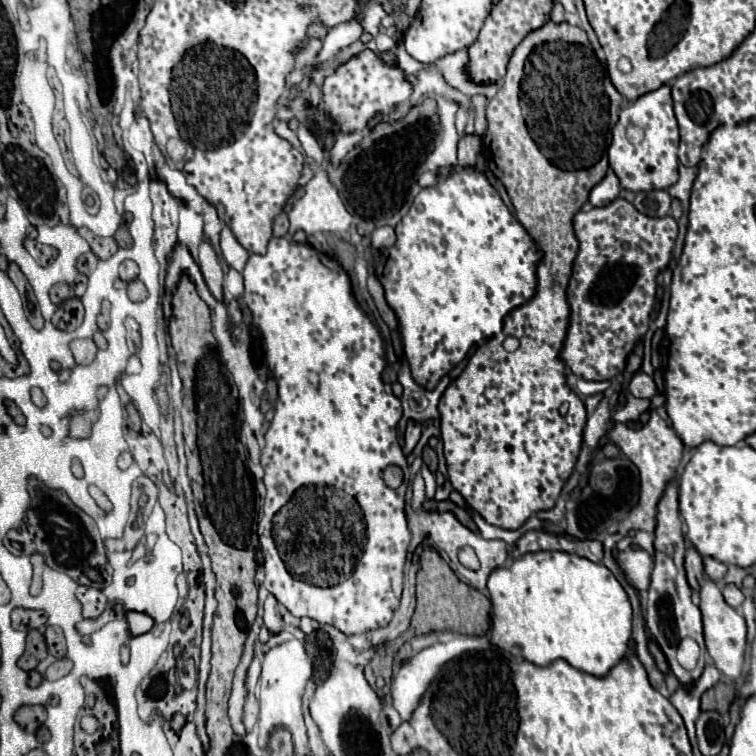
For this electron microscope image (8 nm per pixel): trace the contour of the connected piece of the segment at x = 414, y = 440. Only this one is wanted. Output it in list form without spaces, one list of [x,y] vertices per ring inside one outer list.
[[[408,424],[408,428],[406,428],[406,434],[404,434],[404,454],[408,456],[412,450],[414,450],[414,446],[418,444],[418,440],[420,440],[420,424]]]

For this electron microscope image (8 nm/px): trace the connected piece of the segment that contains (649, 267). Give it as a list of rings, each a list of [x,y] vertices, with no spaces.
[[[616,198],[612,204],[602,208],[592,208],[588,212],[580,210],[574,216],[574,234],[580,246],[572,264],[572,276],[566,292],[566,300],[570,304],[570,322],[560,358],[576,376],[584,380],[612,380],[624,370],[628,354],[648,330],[648,318],[656,298],[658,274],[670,264],[678,224],[672,216],[644,216],[628,200]]]

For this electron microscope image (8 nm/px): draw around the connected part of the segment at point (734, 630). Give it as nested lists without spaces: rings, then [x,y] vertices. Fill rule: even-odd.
[[[704,578],[700,582],[700,592],[698,592],[698,606],[702,612],[702,620],[704,620],[704,638],[706,638],[706,648],[716,664],[716,668],[728,676],[730,680],[738,680],[742,676],[742,668],[744,668],[744,654],[746,654],[746,622],[744,618],[738,614],[736,608],[732,608],[730,604],[726,604],[718,584],[710,578]]]

